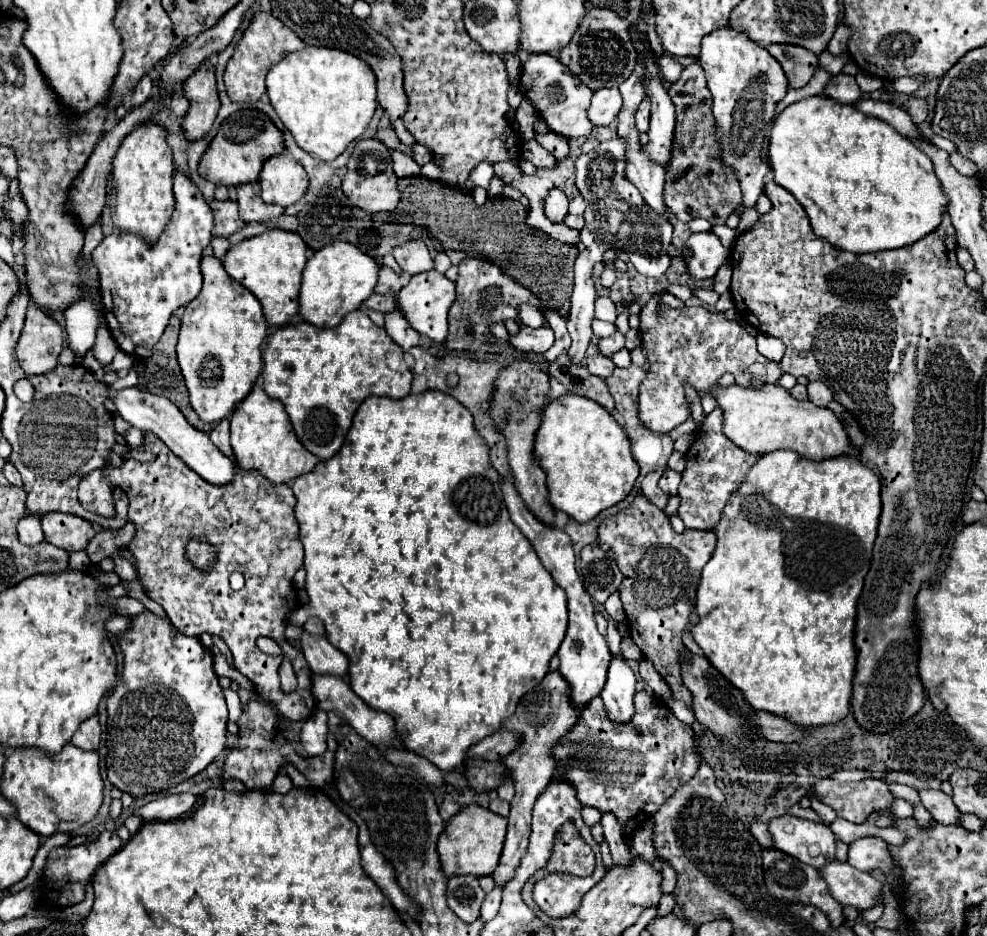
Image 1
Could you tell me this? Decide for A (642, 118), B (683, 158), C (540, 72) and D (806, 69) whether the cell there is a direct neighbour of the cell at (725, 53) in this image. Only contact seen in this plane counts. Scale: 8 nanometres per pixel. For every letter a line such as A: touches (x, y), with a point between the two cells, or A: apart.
A: apart
B: touches (716, 133)
C: apart
D: touches (779, 65)

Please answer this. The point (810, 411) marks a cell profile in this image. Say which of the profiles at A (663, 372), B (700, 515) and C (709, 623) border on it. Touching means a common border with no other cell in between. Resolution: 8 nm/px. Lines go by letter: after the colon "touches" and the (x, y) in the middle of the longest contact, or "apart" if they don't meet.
A: touches (755, 387)
B: touches (730, 438)
C: touches (807, 458)

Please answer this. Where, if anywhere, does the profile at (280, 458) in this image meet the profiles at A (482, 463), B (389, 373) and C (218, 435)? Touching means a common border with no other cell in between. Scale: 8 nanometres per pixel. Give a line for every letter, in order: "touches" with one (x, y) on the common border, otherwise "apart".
A: touches (304, 473)
B: touches (289, 421)
C: touches (229, 438)

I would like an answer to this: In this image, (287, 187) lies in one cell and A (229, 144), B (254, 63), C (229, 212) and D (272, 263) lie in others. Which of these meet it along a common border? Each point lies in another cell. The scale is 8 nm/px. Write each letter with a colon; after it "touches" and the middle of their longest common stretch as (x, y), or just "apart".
A: touches (264, 163)
B: apart
C: apart
D: apart

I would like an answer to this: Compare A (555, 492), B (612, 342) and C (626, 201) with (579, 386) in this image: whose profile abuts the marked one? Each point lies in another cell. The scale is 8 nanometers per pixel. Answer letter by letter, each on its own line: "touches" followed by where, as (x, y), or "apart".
A: touches (592, 400)
B: apart
C: touches (573, 363)

